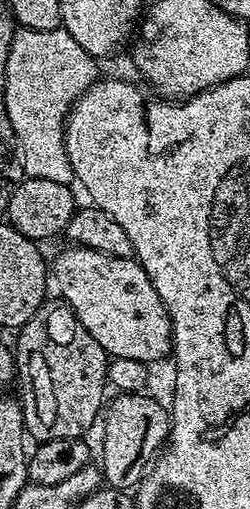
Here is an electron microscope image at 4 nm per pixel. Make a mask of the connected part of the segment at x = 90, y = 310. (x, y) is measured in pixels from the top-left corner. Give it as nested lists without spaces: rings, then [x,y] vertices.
[[[76,245],[66,248],[66,251],[58,253],[54,263],[52,260],[52,278],[54,275],[61,286],[60,298],[68,303],[75,317],[79,317],[83,329],[87,329],[87,333],[91,333],[91,337],[95,337],[95,341],[103,345],[105,354],[114,359],[133,358],[146,364],[166,358],[173,349],[173,326],[159,293],[155,293],[155,285],[151,285],[151,277],[147,277],[136,258],[120,259],[102,251]]]

